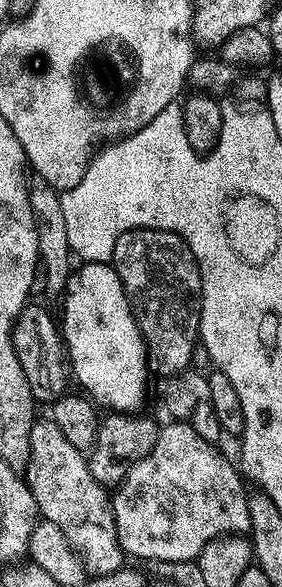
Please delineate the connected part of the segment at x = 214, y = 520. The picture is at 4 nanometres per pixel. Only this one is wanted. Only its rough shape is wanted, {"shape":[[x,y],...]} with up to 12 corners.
{"shape":[[185,422],[112,491],[122,555],[249,534],[238,467]]}

